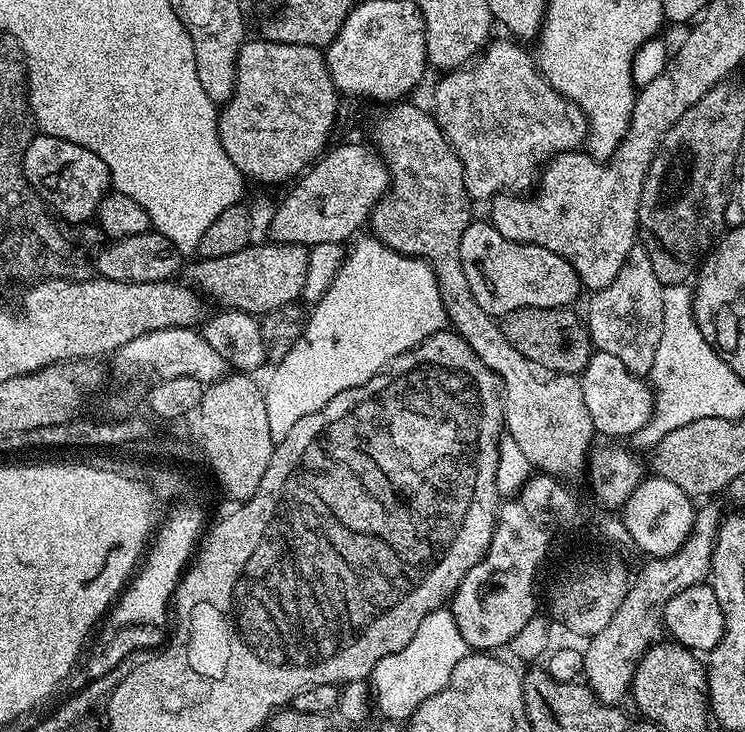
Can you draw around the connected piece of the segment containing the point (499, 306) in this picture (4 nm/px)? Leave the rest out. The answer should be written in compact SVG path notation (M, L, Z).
M473 219L462 233L460 261L475 302L486 314L502 318L519 308L569 307L582 285L566 258L542 246L504 240L487 219Z

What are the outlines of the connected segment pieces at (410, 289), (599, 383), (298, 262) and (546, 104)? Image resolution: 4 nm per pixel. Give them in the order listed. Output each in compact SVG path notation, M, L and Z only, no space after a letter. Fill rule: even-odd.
M371 234L364 235L351 241L352 249L347 249L339 271L315 301L312 313L307 313L303 332L294 342L294 346L279 357L280 365L273 370L268 388L266 384L263 389L266 419L270 422L273 441L281 440L292 429L294 422L298 422L306 414L322 410L324 400L320 392L332 394L337 390L362 386L362 382L376 375L398 354L410 350L427 336L445 331L448 315L442 306L436 275L432 273L430 265L418 256L407 256L393 248L387 248Z
M593 351L588 365L579 377L582 395L586 402L595 431L604 438L635 437L648 424L654 407L654 393L647 383L628 372L625 365L613 354Z
M256 242L244 247L242 250L240 250L239 252L235 254L223 255L220 258L197 259L198 262L194 262L189 267L188 265L185 267L184 274L187 274L188 276L186 277L187 281L194 288L196 288L197 291L200 291L205 297L210 296L212 299L222 303L220 305L222 305L223 307L226 307L227 309L230 309L230 310L250 313L255 316L263 316L267 312L272 312L274 309L281 308L283 305L290 304L290 303L293 303L294 301L297 301L300 298L298 296L302 288L304 287L305 289L305 286L307 283L307 274L308 274L308 250L305 245L294 244L294 243L288 243L288 244L278 244L275 242L267 242L267 243L268 244L259 244L259 242Z
M511 39L495 40L485 44L479 55L463 68L453 68L441 75L444 77L432 92L431 115L460 160L465 190L473 201L488 202L494 196L520 194L531 189L543 165L560 152L579 149L588 133L582 110L550 86L535 59L518 45L511 44L516 43Z

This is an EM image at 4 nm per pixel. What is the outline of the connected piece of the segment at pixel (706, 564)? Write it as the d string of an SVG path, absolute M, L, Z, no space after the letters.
M704 502L696 508L696 517L692 523L686 542L673 556L657 556L645 559L640 573L631 577L628 592L614 618L598 634L594 634L583 645L583 679L597 700L613 706L629 695L632 676L644 653L657 643L659 632L664 623L664 607L674 594L686 590L695 584L705 583L712 570L712 548L716 545L716 532L720 528L722 511L716 502Z

